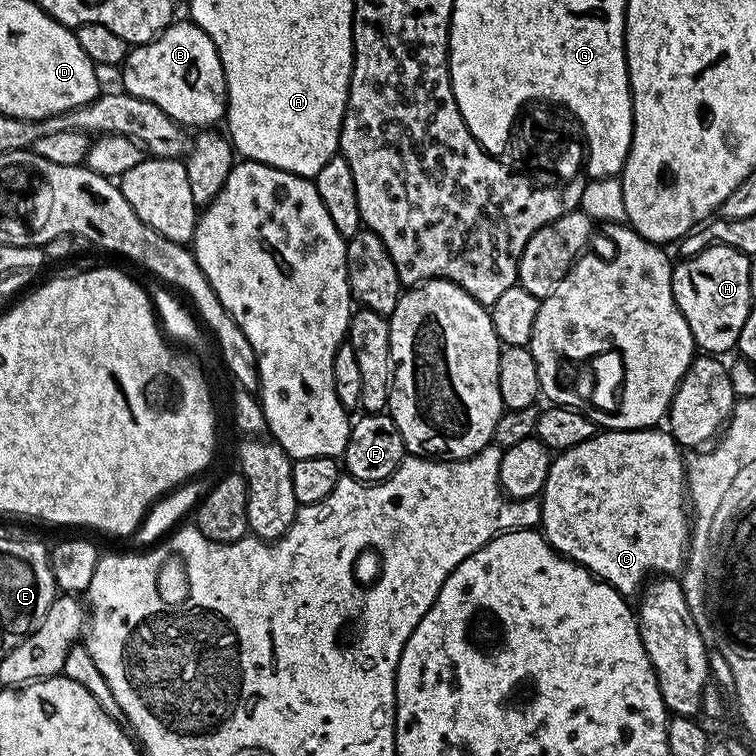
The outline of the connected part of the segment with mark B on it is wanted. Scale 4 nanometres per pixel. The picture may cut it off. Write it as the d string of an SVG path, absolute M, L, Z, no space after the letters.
M173 22L149 44L137 44L122 65L123 91L154 102L170 118L189 130L204 130L225 119L228 106L226 78L214 42L196 24Z

